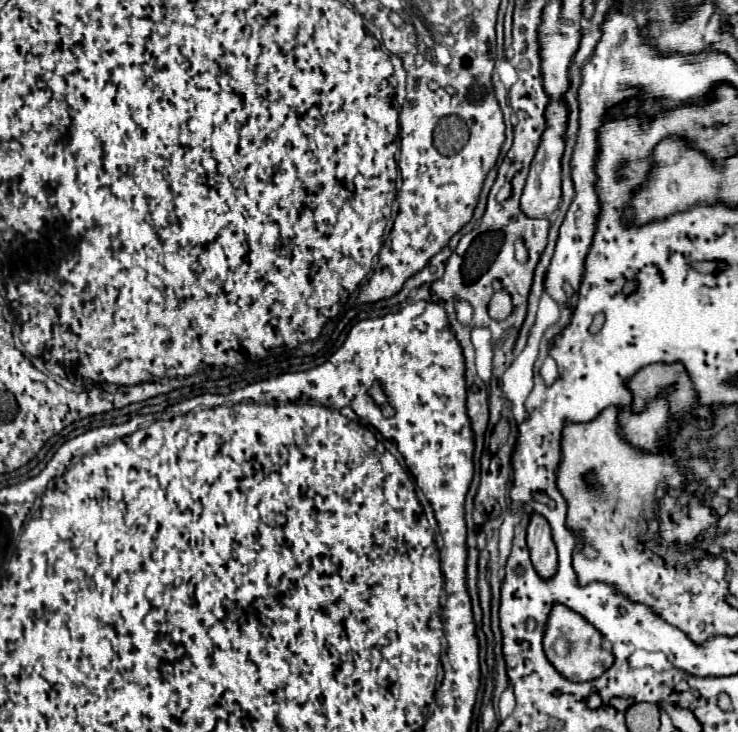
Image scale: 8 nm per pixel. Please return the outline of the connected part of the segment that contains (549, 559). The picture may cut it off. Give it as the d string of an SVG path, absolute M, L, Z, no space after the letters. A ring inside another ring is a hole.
M534 514L528 524L528 548L530 548L532 564L538 572L538 576L544 580L552 578L558 568L556 546L552 542L548 522L538 514Z

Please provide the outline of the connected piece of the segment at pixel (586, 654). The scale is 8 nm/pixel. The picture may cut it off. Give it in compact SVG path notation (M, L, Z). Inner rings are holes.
M554 604L552 612L548 614L548 622L546 622L546 630L544 630L544 654L550 660L550 664L568 680L572 682L588 682L588 680L596 680L600 678L612 664L614 664L614 654L610 650L602 648L602 636L600 632L596 632L596 628L592 628L592 624L588 624L588 620L584 620L580 614L572 612L568 606L564 604ZM566 636L572 642L572 652L564 658L556 656L552 650L552 644L556 638Z

